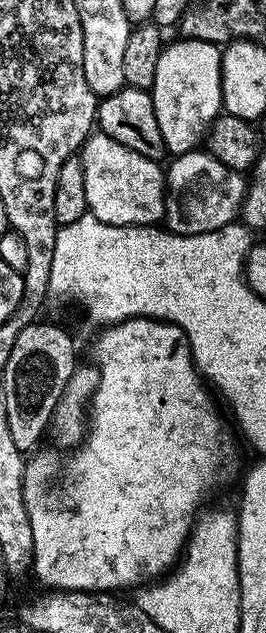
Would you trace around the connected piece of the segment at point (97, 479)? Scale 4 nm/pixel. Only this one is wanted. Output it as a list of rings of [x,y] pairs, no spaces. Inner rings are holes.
[[[138,317],[138,318],[137,318],[137,319],[127,319],[127,320],[126,320],[126,321],[122,321],[122,322],[121,322],[121,323],[114,323],[114,324],[112,324],[112,326],[110,326],[110,327],[105,327],[105,328],[103,328],[103,330],[101,330],[101,331],[100,331],[100,332],[99,332],[99,333],[100,333],[100,334],[101,334],[101,335],[100,335],[100,336],[98,336],[98,337],[97,337],[97,339],[96,339],[96,344],[94,344],[94,345],[93,345],[93,347],[92,347],[92,355],[93,355],[93,357],[94,357],[94,358],[96,358],[96,359],[93,359],[93,360],[94,360],[94,366],[96,366],[96,368],[97,368],[97,369],[99,369],[99,371],[100,371],[100,376],[99,376],[99,377],[98,377],[98,389],[94,389],[94,393],[93,393],[93,394],[92,394],[92,401],[91,401],[91,404],[90,404],[90,406],[89,406],[89,408],[88,408],[88,418],[87,418],[87,420],[86,420],[86,434],[85,434],[85,436],[84,436],[84,439],[83,439],[83,442],[82,442],[82,443],[80,443],[80,444],[79,444],[79,446],[77,446],[77,447],[76,447],[76,448],[75,448],[75,450],[73,450],[73,451],[72,451],[72,452],[71,452],[71,454],[69,454],[69,455],[72,455],[72,454],[73,454],[73,455],[72,455],[72,456],[70,456],[70,457],[69,457],[69,459],[68,459],[68,460],[66,460],[66,461],[65,461],[65,463],[64,463],[64,468],[62,468],[62,469],[61,469],[61,471],[60,471],[60,463],[59,463],[59,461],[58,461],[58,460],[56,460],[56,459],[47,459],[47,457],[46,457],[46,456],[44,456],[44,455],[40,455],[40,454],[37,454],[37,455],[36,455],[36,456],[35,456],[35,458],[36,458],[36,457],[37,457],[37,459],[36,459],[36,460],[34,460],[34,461],[33,461],[33,463],[32,463],[32,460],[31,460],[31,462],[29,462],[29,463],[28,463],[28,464],[27,464],[27,466],[25,466],[25,469],[24,469],[24,500],[25,500],[25,501],[26,501],[26,513],[27,513],[27,514],[28,514],[28,516],[29,516],[29,517],[30,517],[30,533],[34,533],[34,549],[33,549],[33,550],[32,550],[32,565],[31,565],[31,568],[30,568],[30,571],[31,571],[31,574],[33,574],[33,573],[34,573],[34,574],[36,574],[36,579],[37,579],[37,581],[38,581],[38,582],[40,582],[40,583],[41,583],[41,585],[42,585],[42,586],[44,586],[44,587],[41,587],[41,588],[44,588],[44,589],[51,589],[51,590],[54,590],[54,591],[91,591],[91,592],[93,592],[93,593],[120,593],[120,592],[116,592],[116,591],[120,591],[120,590],[122,590],[122,589],[123,589],[123,587],[132,587],[132,588],[131,588],[131,589],[136,589],[136,588],[139,588],[139,587],[140,587],[140,586],[141,586],[141,585],[144,585],[144,584],[147,584],[147,583],[148,583],[148,582],[149,582],[149,581],[155,581],[155,580],[157,580],[157,579],[159,579],[159,578],[161,578],[161,577],[163,577],[163,576],[165,576],[165,575],[167,575],[167,574],[168,574],[168,572],[169,572],[169,571],[171,571],[171,570],[173,570],[173,568],[175,568],[175,566],[176,566],[176,564],[177,564],[177,563],[179,563],[179,562],[180,562],[180,560],[181,560],[181,558],[182,558],[182,552],[183,552],[183,550],[184,550],[184,545],[185,545],[185,542],[186,542],[186,536],[187,536],[187,535],[189,535],[189,533],[190,533],[190,532],[192,532],[192,524],[193,524],[193,523],[195,523],[195,522],[196,522],[196,520],[197,520],[197,518],[198,518],[198,512],[199,512],[199,511],[200,511],[200,510],[201,510],[201,508],[203,508],[203,507],[204,507],[204,506],[205,506],[205,503],[204,503],[204,498],[206,498],[206,497],[207,497],[207,495],[208,495],[208,490],[210,490],[210,489],[211,489],[211,487],[212,487],[212,486],[214,486],[214,485],[215,485],[215,483],[216,483],[216,478],[218,478],[218,477],[219,477],[219,475],[220,475],[220,470],[222,470],[222,469],[223,469],[223,467],[224,467],[224,463],[228,463],[228,462],[230,462],[230,461],[231,461],[231,459],[232,459],[232,458],[234,458],[234,457],[235,457],[235,455],[236,455],[236,443],[237,443],[237,440],[236,440],[236,439],[235,439],[235,438],[234,438],[234,435],[233,435],[233,432],[232,432],[232,431],[231,431],[231,430],[230,430],[230,427],[229,427],[229,431],[230,431],[230,432],[228,432],[228,427],[227,427],[227,425],[226,425],[226,424],[224,424],[224,419],[223,419],[223,417],[222,417],[222,416],[220,416],[220,415],[219,415],[219,413],[218,413],[218,412],[216,412],[216,407],[215,407],[215,405],[214,405],[214,404],[212,404],[212,399],[211,399],[211,397],[210,397],[210,396],[208,396],[208,391],[209,391],[209,388],[208,388],[208,387],[207,387],[207,386],[206,386],[206,383],[205,383],[205,380],[204,380],[204,379],[203,379],[203,378],[202,378],[202,376],[201,376],[201,374],[200,374],[200,372],[199,372],[199,371],[197,371],[197,369],[196,369],[196,366],[195,366],[195,365],[194,365],[194,361],[193,361],[193,360],[192,360],[192,354],[191,354],[191,353],[190,353],[190,345],[189,345],[189,344],[188,344],[188,342],[187,342],[187,341],[186,341],[186,333],[182,333],[182,329],[178,329],[178,325],[174,325],[174,324],[173,324],[173,323],[163,323],[163,321],[162,321],[162,320],[160,320],[160,319],[147,319],[147,317]]]

